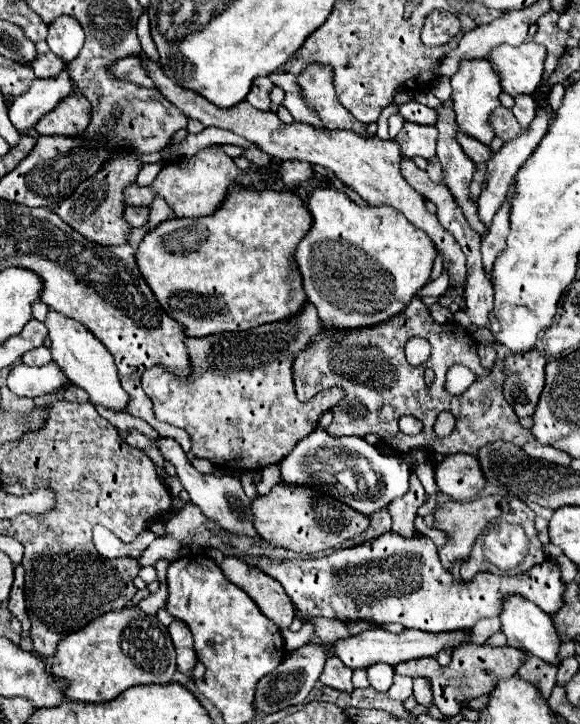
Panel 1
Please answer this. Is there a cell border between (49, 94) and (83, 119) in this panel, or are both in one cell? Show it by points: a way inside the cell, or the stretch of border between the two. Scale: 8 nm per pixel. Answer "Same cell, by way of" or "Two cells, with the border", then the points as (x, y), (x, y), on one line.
Two cells, with the border (34, 129), (34, 126), (36, 126), (38, 120), (42, 119), (42, 116), (53, 112), (54, 108), (66, 96), (73, 93)

